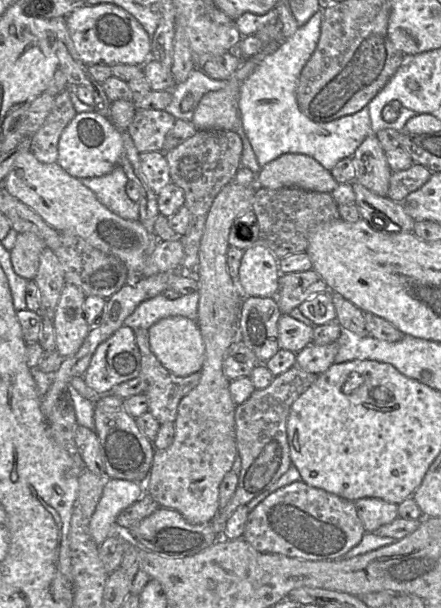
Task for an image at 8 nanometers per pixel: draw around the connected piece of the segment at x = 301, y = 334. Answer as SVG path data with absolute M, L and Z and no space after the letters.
M282 314L278 320L278 345L281 349L300 352L313 340L314 327Z

